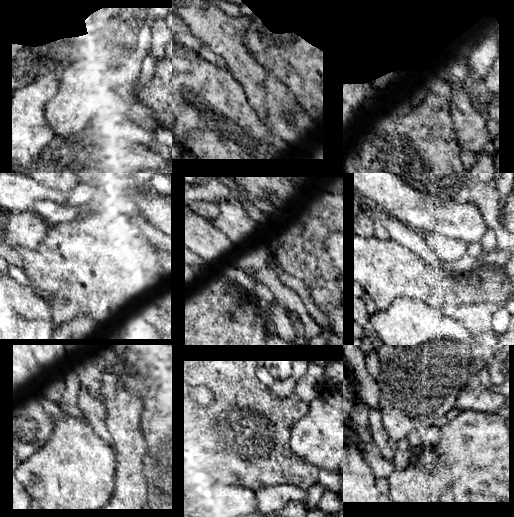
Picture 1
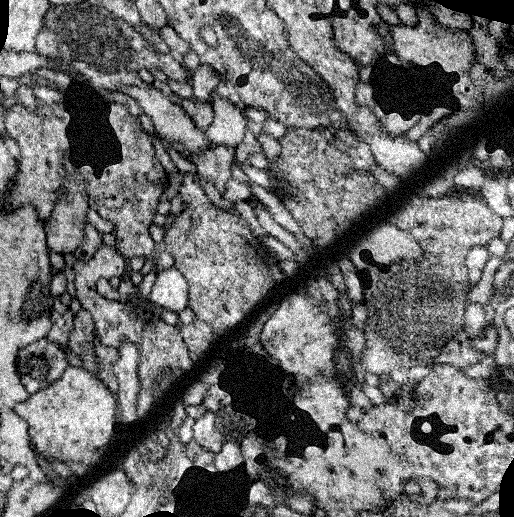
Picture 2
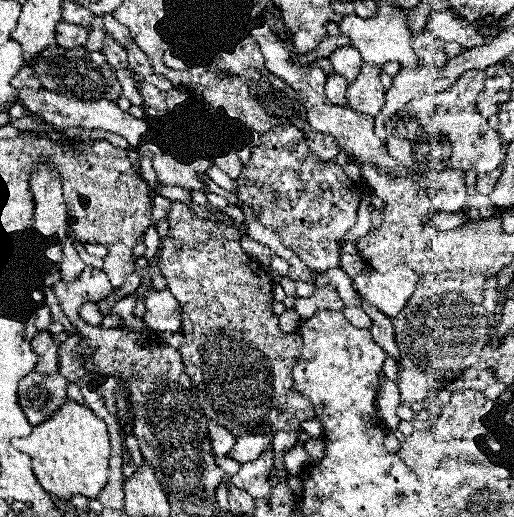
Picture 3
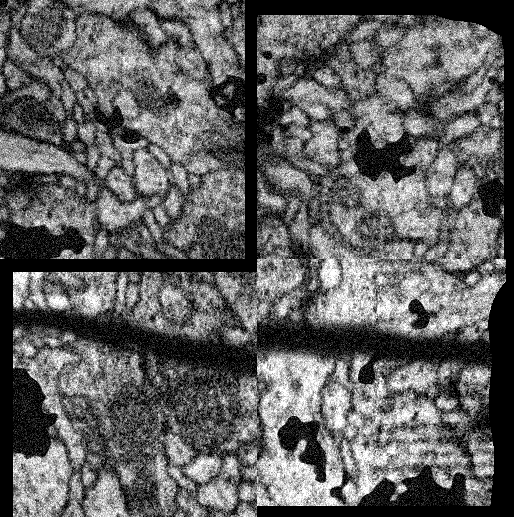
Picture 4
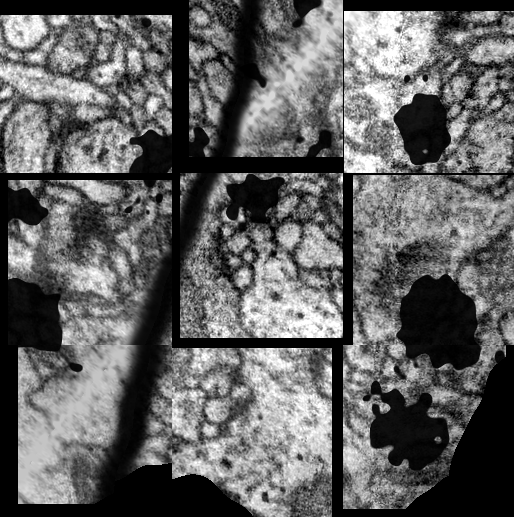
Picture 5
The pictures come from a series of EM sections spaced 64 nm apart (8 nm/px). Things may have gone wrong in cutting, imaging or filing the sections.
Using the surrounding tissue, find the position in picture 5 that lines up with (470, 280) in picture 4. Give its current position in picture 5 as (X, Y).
(493, 193)

